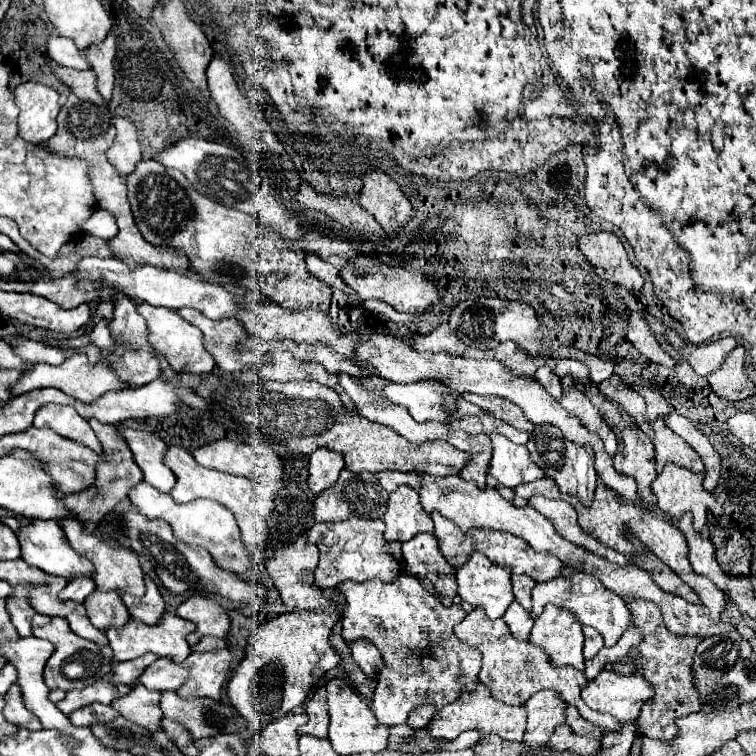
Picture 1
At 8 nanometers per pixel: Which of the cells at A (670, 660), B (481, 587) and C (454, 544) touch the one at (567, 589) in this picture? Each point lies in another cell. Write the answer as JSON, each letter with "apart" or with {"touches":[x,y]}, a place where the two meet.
{"A":{"touches":[628,610]},"B":"apart","C":{"touches":[549,580]}}

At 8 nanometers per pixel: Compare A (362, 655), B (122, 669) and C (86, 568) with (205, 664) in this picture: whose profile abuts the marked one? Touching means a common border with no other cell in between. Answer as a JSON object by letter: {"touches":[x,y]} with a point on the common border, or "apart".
{"A":"apart","B":"apart","C":"apart"}

